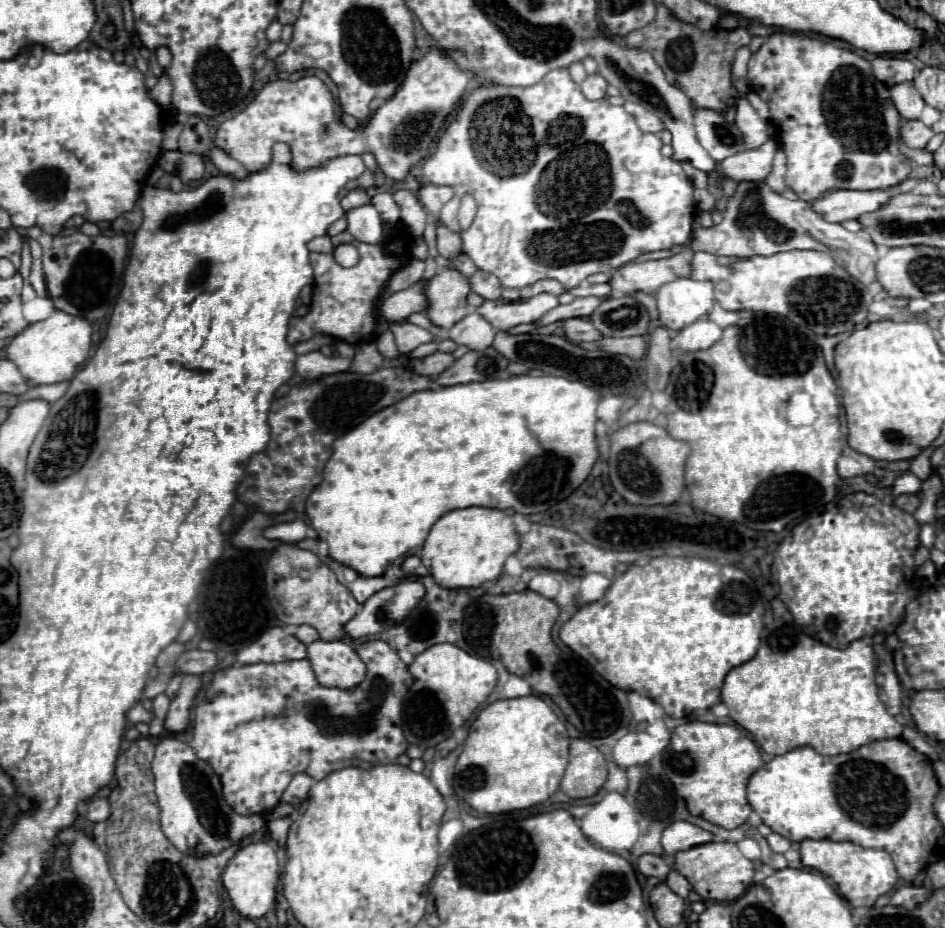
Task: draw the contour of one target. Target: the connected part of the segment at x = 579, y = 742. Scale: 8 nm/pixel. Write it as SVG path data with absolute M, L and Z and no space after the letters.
M573 739L569 765L561 781L561 791L573 799L595 795L607 779L607 763L603 753L585 739Z

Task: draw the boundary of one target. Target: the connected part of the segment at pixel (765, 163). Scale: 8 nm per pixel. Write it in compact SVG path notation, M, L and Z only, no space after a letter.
M769 139L763 147L735 153L721 161L721 171L733 181L763 181L771 171L771 161L779 143Z

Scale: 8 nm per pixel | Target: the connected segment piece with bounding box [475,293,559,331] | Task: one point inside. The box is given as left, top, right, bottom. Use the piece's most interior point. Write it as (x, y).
(501, 314)

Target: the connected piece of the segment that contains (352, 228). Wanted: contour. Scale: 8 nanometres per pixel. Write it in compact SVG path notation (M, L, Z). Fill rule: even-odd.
M363 205L347 211L347 231L361 243L369 245L385 245L385 233L381 215L373 205Z

